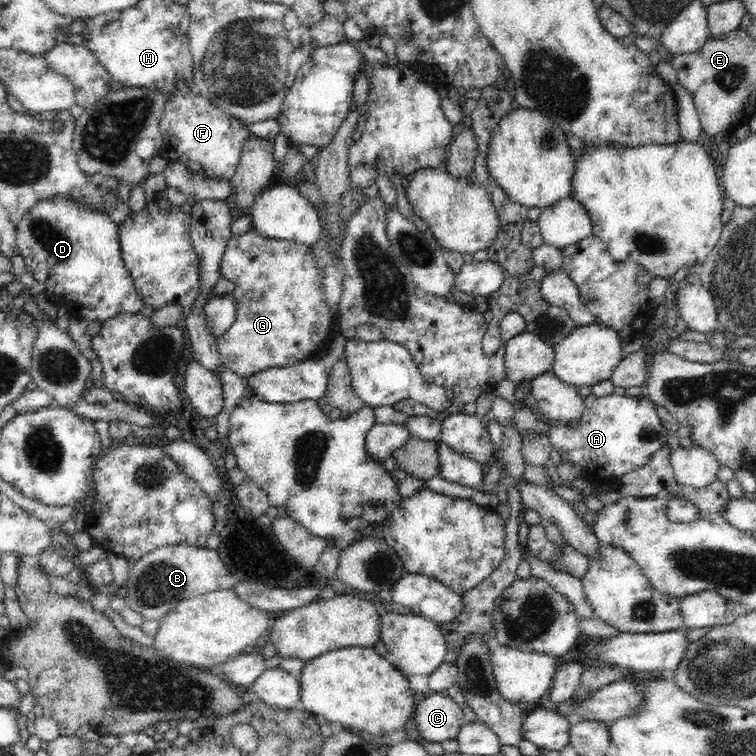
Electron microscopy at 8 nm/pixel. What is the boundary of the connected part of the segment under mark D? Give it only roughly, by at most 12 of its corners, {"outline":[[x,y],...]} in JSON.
{"outline":[[72,197],[16,226],[27,273],[88,322],[145,306],[118,225]]}

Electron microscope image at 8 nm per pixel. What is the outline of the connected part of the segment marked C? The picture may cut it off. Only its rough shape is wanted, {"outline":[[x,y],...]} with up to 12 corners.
{"outline":[[445,693],[419,702],[420,738],[454,740],[464,726],[462,707]]}

